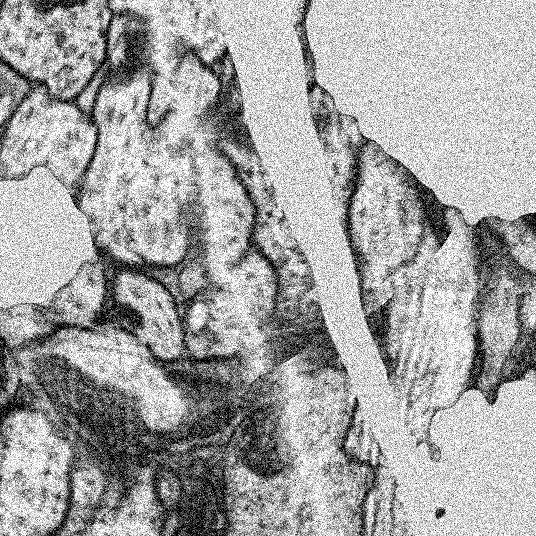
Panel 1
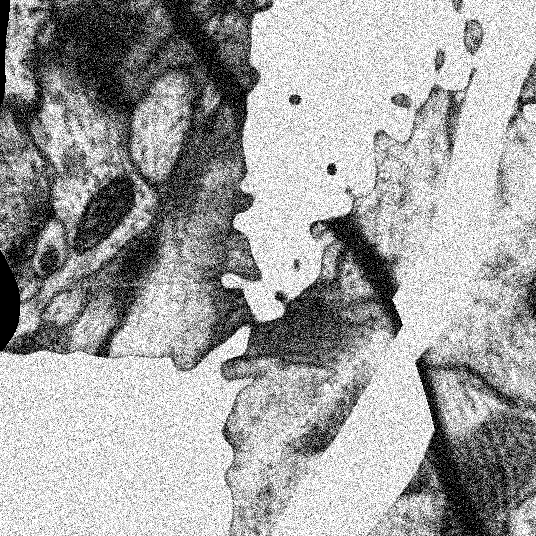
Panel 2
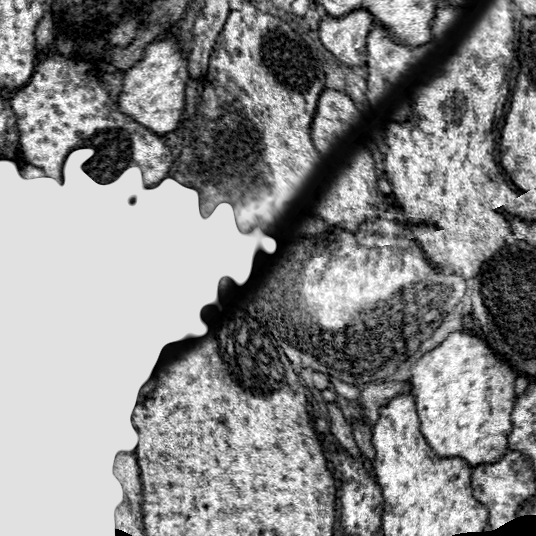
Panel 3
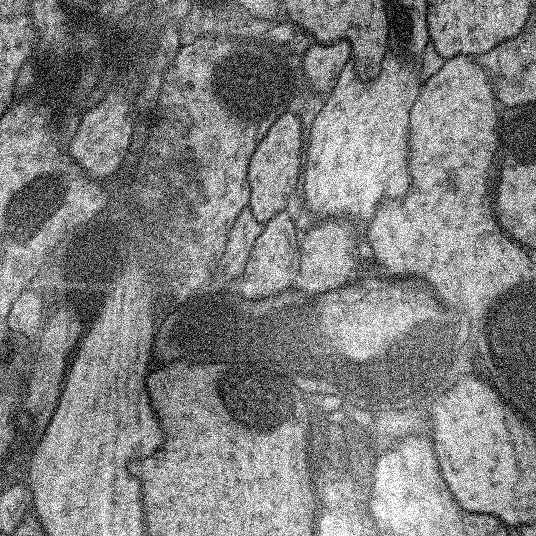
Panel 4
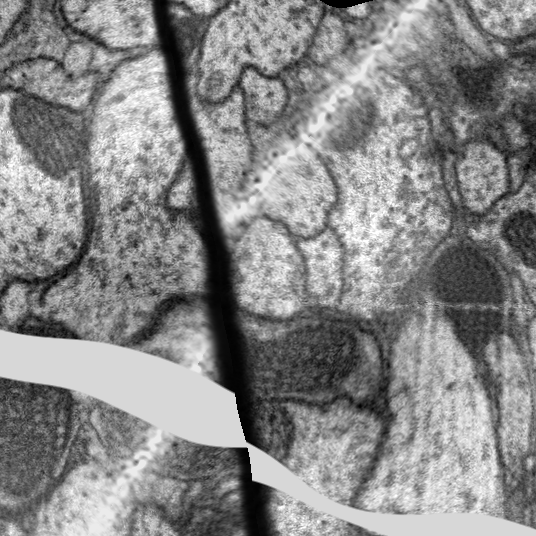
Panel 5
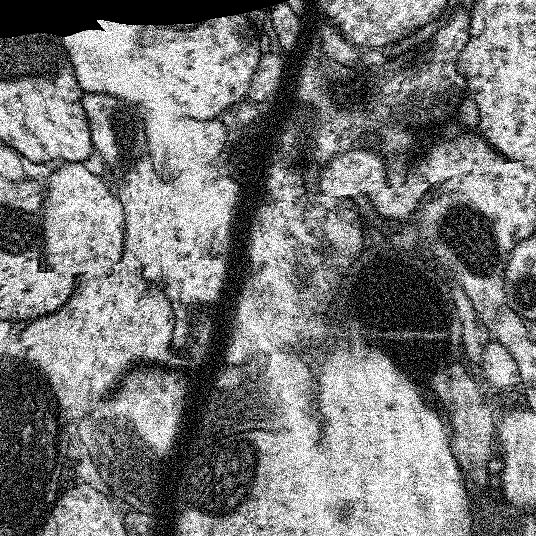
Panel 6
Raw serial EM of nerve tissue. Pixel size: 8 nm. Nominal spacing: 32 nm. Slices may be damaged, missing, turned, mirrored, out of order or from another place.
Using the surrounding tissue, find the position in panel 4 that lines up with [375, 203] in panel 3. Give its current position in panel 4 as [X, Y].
[356, 266]

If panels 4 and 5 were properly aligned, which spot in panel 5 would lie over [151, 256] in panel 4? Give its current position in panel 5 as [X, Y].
[417, 275]

